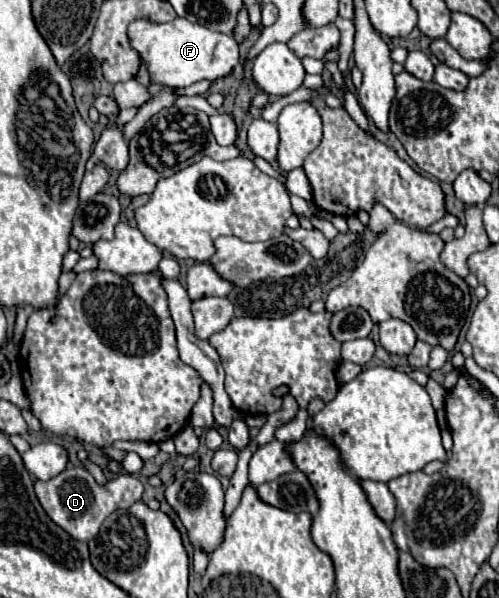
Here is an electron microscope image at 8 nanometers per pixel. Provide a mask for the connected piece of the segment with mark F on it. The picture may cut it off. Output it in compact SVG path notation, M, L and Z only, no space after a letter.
M175 17L167 23L155 23L149 19L135 19L127 27L129 45L139 53L141 63L149 71L151 85L189 87L197 81L217 81L229 75L239 65L239 45L225 33L211 31L199 23L191 23L183 17Z

